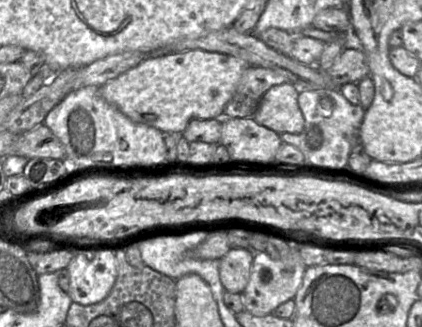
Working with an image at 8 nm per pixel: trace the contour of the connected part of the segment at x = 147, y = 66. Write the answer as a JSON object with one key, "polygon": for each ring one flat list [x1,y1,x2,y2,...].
{"polygon":[[202,49,151,56,103,84,100,95,136,123,152,126,163,133,182,133,194,119,223,118,224,108,234,95,248,66,250,65,246,61,232,55]]}

